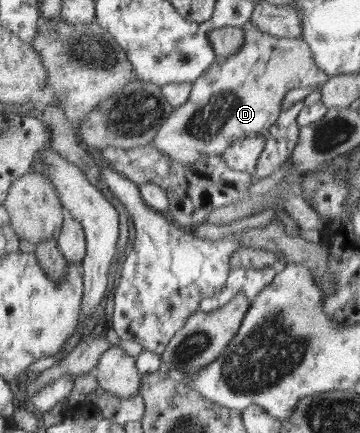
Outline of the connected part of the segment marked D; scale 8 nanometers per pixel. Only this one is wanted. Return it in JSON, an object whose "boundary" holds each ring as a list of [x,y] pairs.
{"boundary":[[[250,20],[241,29],[245,35],[245,43],[241,49],[229,57],[217,54],[203,75],[192,83],[189,99],[173,109],[153,139],[154,146],[177,163],[195,164],[202,156],[222,154],[236,139],[257,137],[262,133],[267,135],[269,128],[282,112],[282,103],[288,91],[302,87],[321,87],[329,79],[328,75],[316,66],[311,48],[302,37],[271,36],[257,30]]]}

